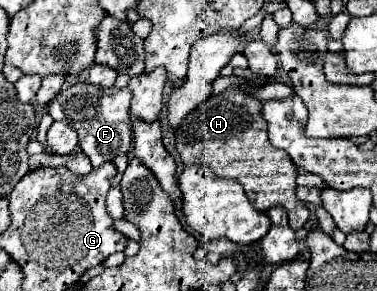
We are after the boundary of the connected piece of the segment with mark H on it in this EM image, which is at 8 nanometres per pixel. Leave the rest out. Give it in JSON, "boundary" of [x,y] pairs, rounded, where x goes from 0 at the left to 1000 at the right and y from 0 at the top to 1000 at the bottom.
{"boundary":[[[605,302],[578,330],[546,337],[525,357],[467,440],[467,515],[483,557],[557,570],[578,612],[610,612],[647,639],[663,701],[706,729],[721,708],[748,708],[764,729],[769,784],[801,790],[822,756],[822,722],[785,680],[785,570],[769,536],[716,502],[706,467],[706,419],[690,399],[690,344],[642,309]]]}

